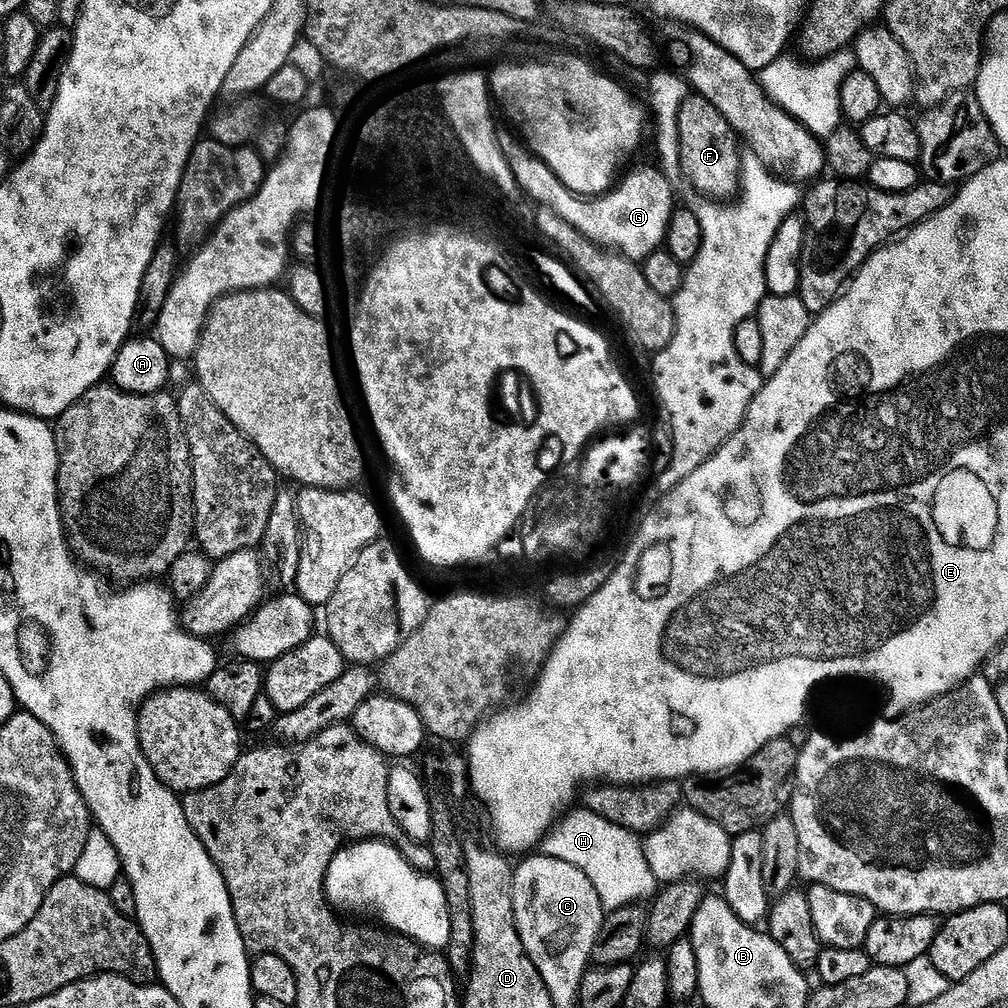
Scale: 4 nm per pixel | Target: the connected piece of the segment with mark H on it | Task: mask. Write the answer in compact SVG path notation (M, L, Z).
M587 810L576 811L569 811L544 837L543 855L562 858L562 862L578 866L578 870L582 870L582 874L594 882L594 890L598 890L598 898L604 903L605 909L613 910L651 901L657 895L658 882L646 862L641 837L629 828L606 822L606 818L598 814Z

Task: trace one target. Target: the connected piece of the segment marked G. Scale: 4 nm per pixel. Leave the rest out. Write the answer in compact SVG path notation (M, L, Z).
M501 131L499 138L502 152L513 170L518 186L533 205L541 204L539 206L541 209L570 222L574 230L578 230L586 238L603 247L612 250L621 248L626 251L629 259L645 262L652 254L665 247L668 228L677 211L676 192L672 189L675 188L673 181L669 180L659 167L636 168L625 180L623 177L607 194L585 199L571 192L560 181L559 173L539 159L535 151L527 147L524 149L514 133Z

